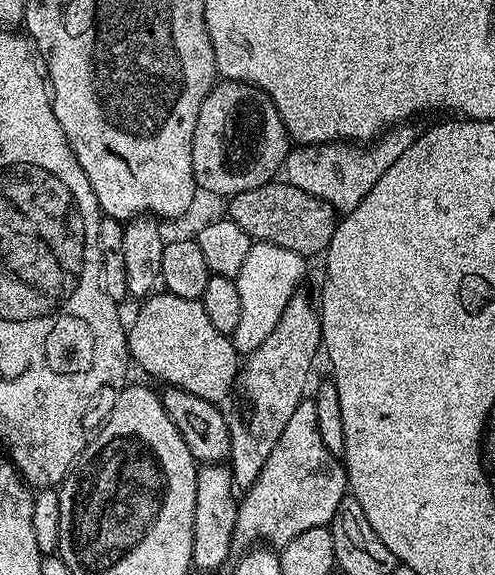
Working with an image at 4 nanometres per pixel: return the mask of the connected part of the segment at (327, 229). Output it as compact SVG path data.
M287 182L263 184L254 190L239 192L227 204L227 219L242 226L253 241L276 243L305 258L316 256L319 252L320 255L327 253L338 223L337 209L322 198L314 198L314 194L306 194L306 190L298 190L298 186Z

